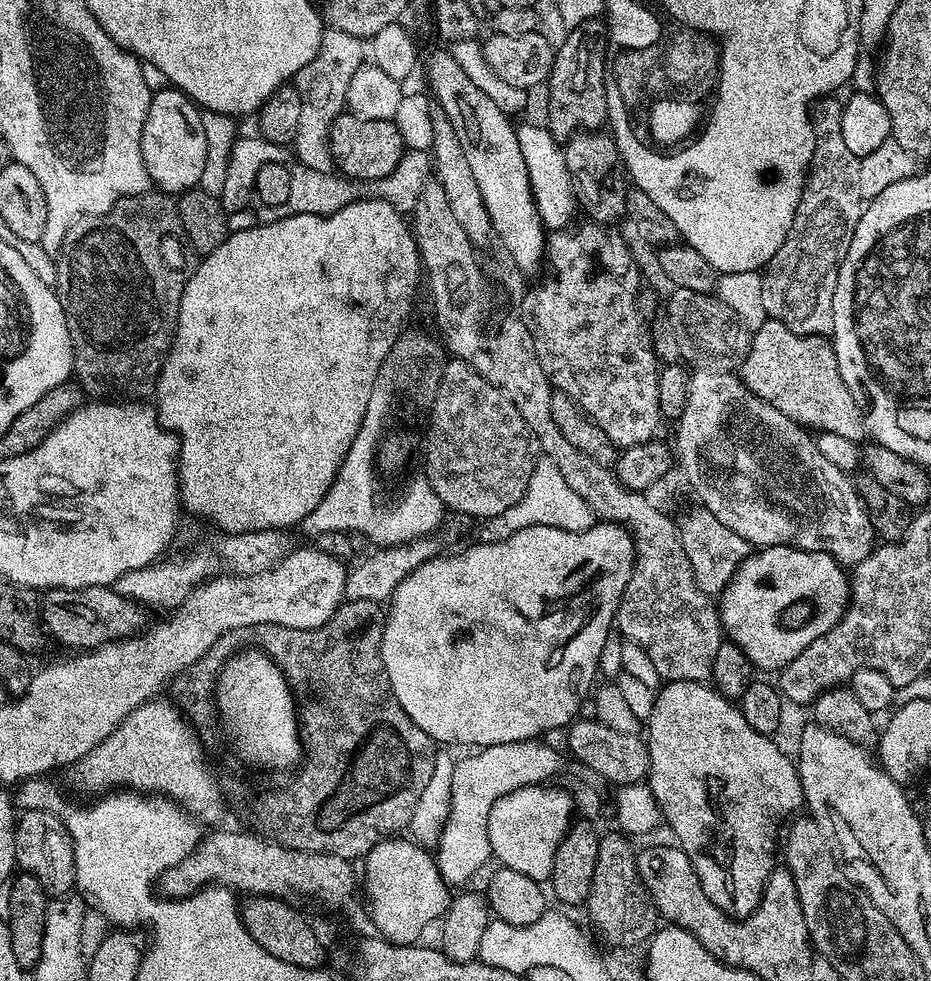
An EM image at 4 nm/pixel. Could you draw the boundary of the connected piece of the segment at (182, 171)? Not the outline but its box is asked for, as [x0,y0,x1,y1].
[142,87,206,194]

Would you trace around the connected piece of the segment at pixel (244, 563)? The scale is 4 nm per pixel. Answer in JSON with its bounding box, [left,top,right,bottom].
[115,528,290,608]

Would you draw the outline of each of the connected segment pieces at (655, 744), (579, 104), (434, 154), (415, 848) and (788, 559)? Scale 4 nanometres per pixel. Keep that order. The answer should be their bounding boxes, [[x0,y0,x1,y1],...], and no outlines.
[[646,680,804,916],[546,19,608,142],[430,106,493,246],[362,839,450,944],[718,544,849,670]]

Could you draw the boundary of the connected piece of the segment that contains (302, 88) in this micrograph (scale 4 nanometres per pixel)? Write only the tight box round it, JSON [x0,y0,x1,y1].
[294,27,366,137]

